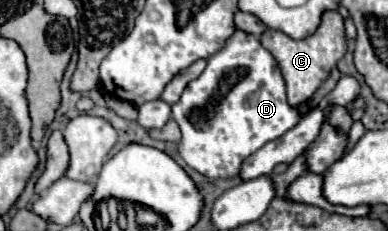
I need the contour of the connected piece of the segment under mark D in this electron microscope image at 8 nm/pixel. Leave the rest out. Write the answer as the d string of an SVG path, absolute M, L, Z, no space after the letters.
M239 29L225 41L223 49L207 57L203 75L185 87L181 99L171 109L183 133L179 155L191 169L213 179L237 177L241 163L249 155L265 143L279 139L303 119L299 109L287 103L285 81L273 55L259 39Z

